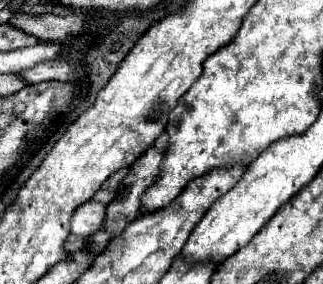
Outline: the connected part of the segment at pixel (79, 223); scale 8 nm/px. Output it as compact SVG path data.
M88 200L82 206L78 206L70 218L70 232L76 236L90 236L102 228L106 206L100 202Z

